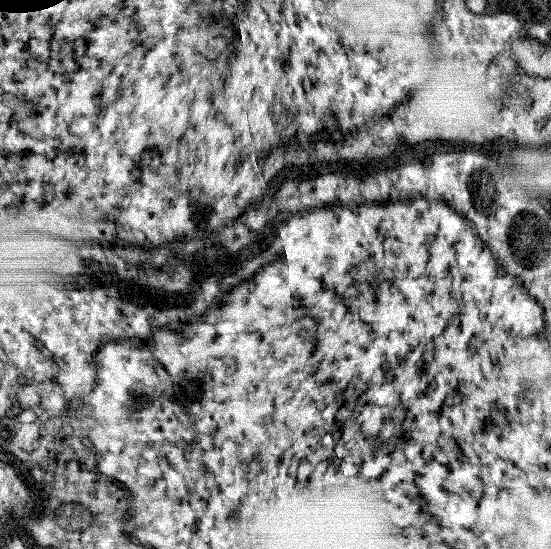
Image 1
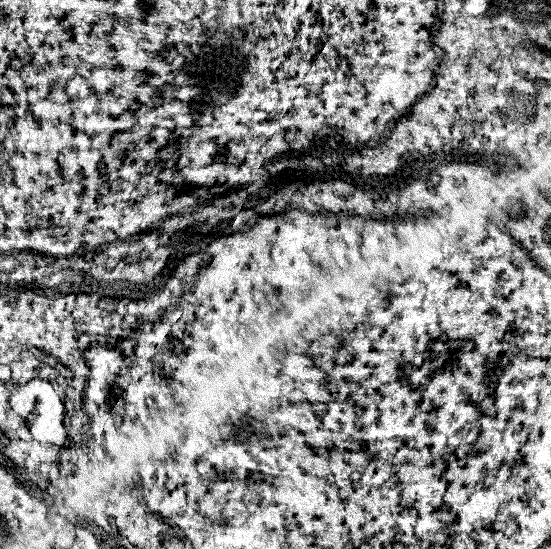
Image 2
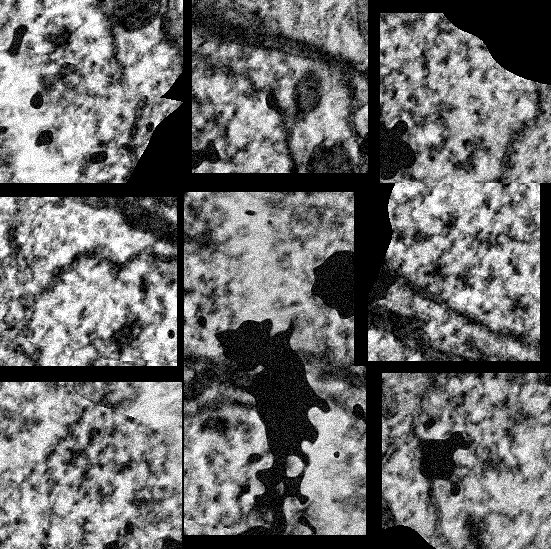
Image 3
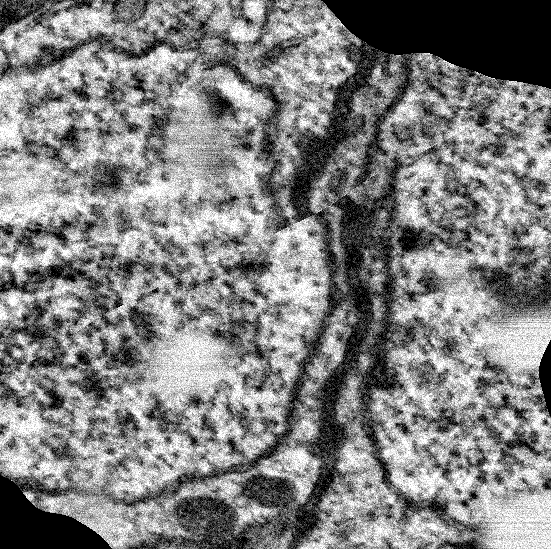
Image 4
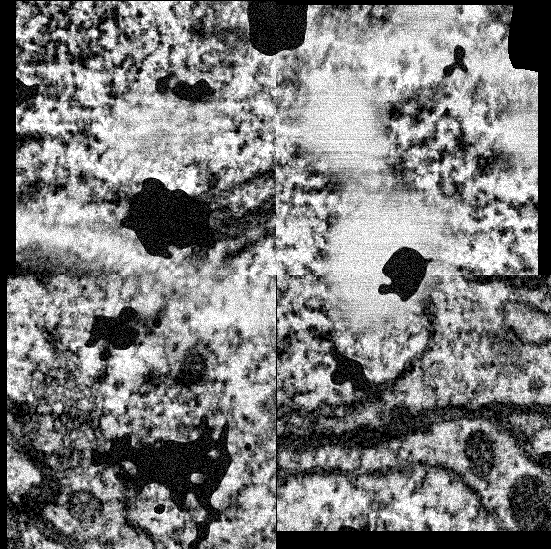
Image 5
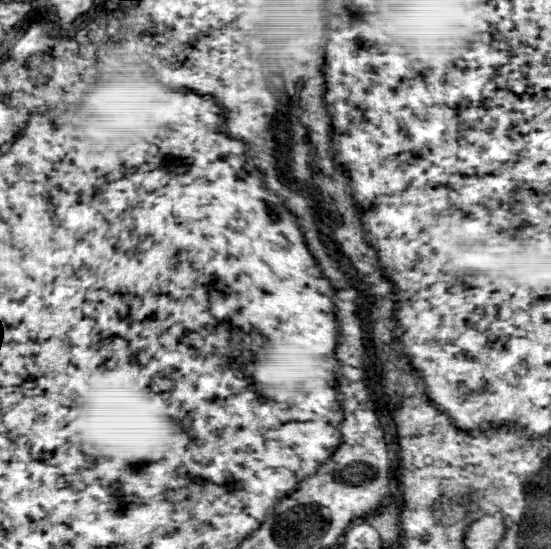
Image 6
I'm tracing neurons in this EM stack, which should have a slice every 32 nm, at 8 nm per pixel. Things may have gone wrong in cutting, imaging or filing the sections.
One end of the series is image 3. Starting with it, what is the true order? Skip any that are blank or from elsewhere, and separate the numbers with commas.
3, 6, 5, 1, 4, 2

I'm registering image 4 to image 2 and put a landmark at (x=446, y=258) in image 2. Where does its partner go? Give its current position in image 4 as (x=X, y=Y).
(x=228, y=401)

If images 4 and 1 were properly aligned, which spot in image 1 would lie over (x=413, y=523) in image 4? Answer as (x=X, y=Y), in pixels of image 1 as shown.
(x=459, y=46)

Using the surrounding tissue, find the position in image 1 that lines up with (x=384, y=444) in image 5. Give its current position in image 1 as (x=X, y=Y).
(x=382, y=172)

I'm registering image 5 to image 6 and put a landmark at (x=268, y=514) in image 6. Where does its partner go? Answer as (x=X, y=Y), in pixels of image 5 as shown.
(x=503, y=16)

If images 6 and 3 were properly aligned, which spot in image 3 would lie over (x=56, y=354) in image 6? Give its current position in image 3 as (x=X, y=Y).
(x=66, y=533)

